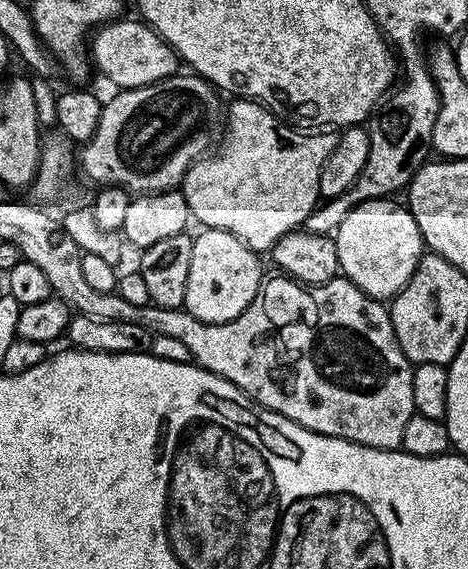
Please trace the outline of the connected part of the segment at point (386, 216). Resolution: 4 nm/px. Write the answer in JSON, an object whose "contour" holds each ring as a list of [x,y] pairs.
{"contour":[[[390,197],[372,199],[359,205],[359,209],[354,209],[335,233],[340,274],[351,280],[363,293],[367,293],[370,299],[392,300],[393,296],[405,288],[407,281],[411,281],[423,254],[419,225],[415,225],[415,217],[410,213],[408,206],[401,204],[400,207],[397,201],[396,198]]]}

